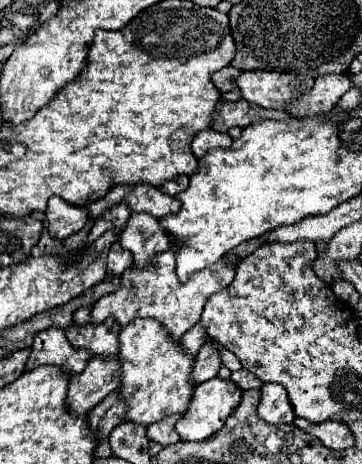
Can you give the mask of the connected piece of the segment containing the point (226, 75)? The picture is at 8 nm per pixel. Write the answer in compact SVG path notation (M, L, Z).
M225 66L223 70L217 70L217 72L211 74L211 82L215 84L215 88L217 88L219 92L229 92L231 88L235 88L235 84L233 84L229 78L231 78L231 76L237 76L237 74L239 74L237 68Z

